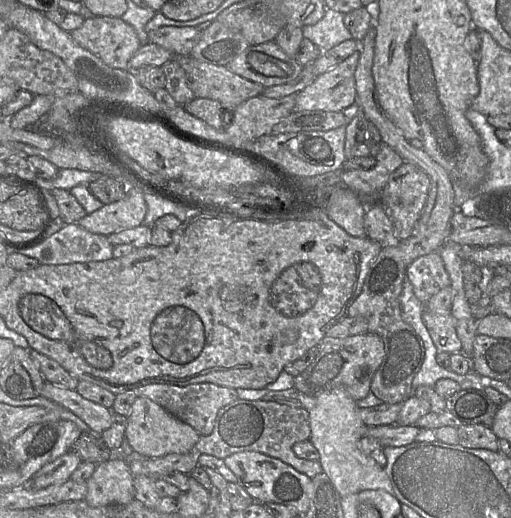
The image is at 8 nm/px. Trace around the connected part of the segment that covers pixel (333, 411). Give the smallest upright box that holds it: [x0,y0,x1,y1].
[309,387,393,498]

